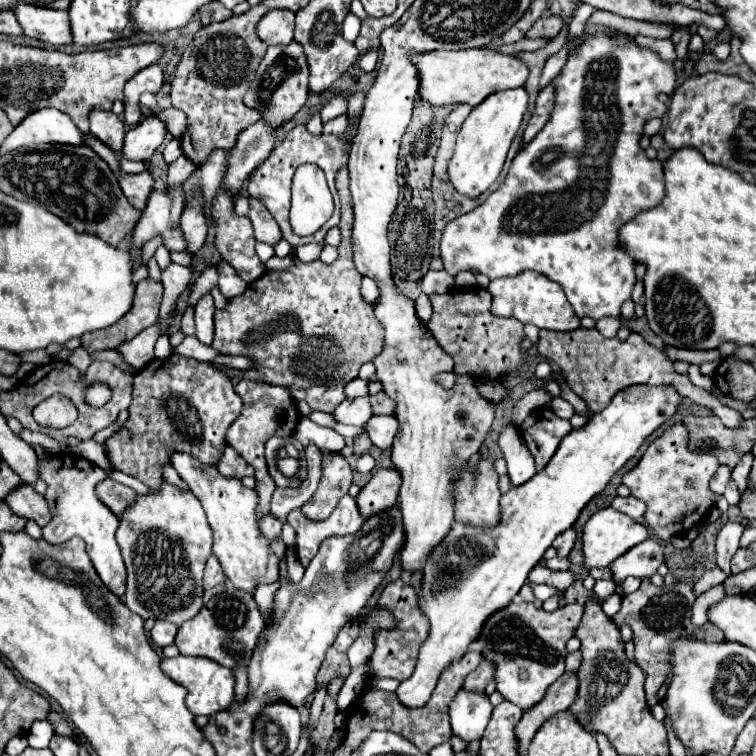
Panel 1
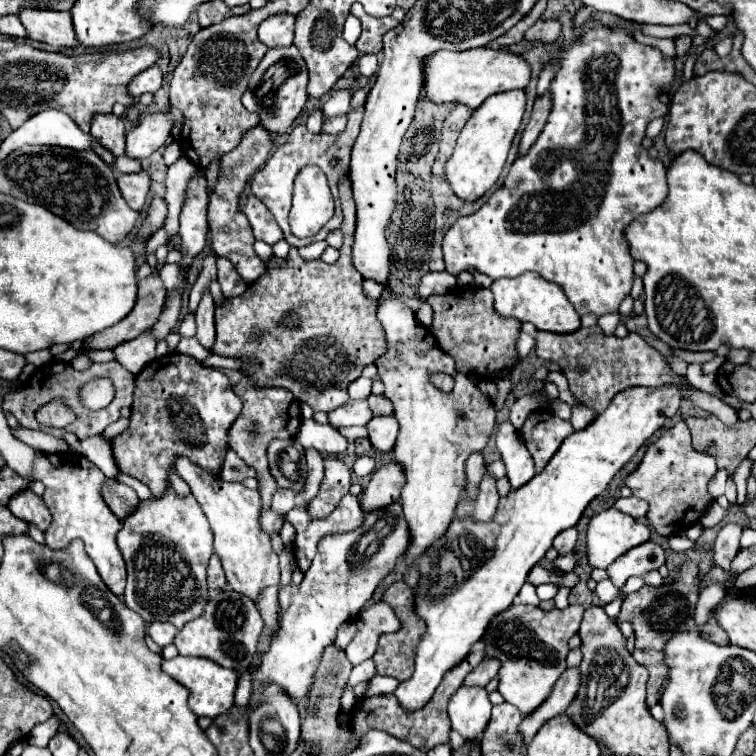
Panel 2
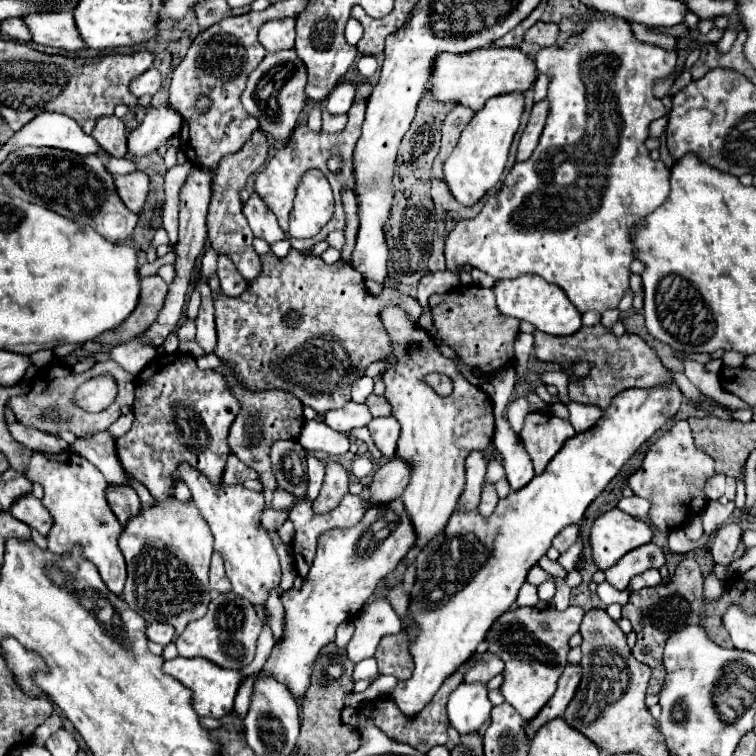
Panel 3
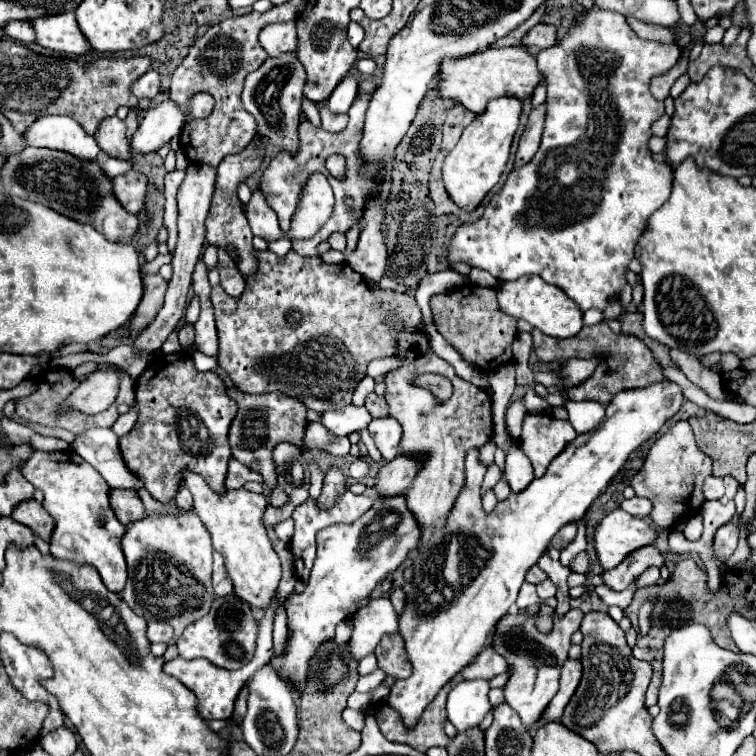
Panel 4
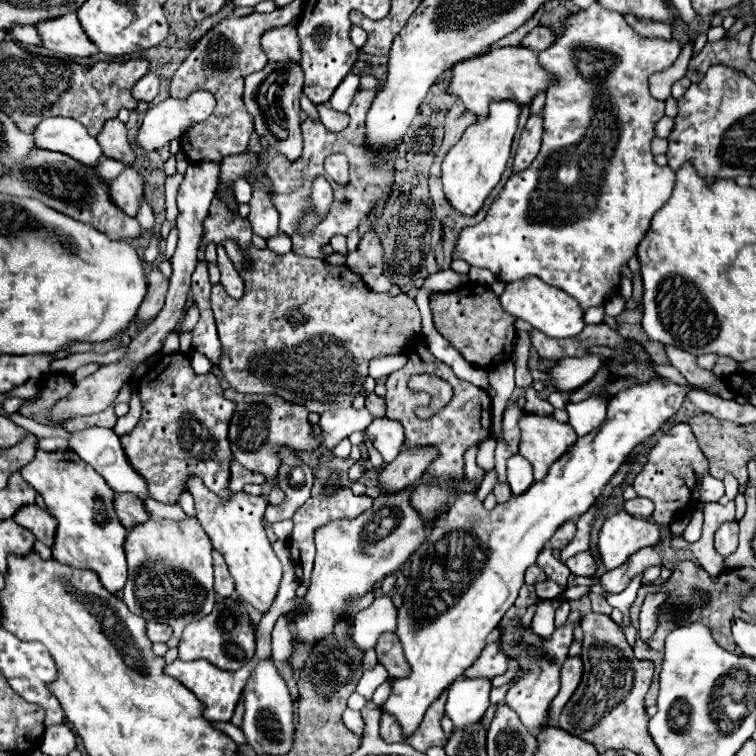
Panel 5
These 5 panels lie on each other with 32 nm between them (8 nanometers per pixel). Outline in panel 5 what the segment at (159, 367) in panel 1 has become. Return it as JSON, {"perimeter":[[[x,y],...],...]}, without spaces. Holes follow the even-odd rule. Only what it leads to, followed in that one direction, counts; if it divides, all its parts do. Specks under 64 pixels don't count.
{"perimeter":[[[160,354],[148,372],[138,382],[138,396],[142,402],[142,416],[136,428],[130,434],[120,436],[124,454],[130,466],[146,480],[148,492],[154,500],[164,504],[176,504],[182,490],[186,490],[188,476],[200,476],[204,484],[218,496],[226,498],[228,490],[228,464],[232,460],[230,444],[228,444],[228,424],[234,416],[236,404],[224,398],[224,390],[216,374],[196,374],[188,354]]]}

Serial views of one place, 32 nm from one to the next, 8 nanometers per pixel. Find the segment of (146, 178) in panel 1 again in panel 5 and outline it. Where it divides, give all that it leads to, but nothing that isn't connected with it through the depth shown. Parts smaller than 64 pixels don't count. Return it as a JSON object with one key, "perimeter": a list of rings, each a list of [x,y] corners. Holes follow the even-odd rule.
{"perimeter":[[[130,166],[110,184],[110,188],[114,204],[118,204],[118,208],[122,208],[128,216],[136,216],[144,196],[144,176]]]}

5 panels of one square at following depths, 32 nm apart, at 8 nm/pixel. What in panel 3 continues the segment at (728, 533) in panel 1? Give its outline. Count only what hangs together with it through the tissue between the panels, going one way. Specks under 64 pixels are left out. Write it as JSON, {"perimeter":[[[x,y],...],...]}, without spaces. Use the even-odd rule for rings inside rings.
{"perimeter":[[[728,522],[718,530],[716,540],[712,544],[712,550],[710,550],[716,564],[722,564],[724,568],[730,566],[732,556],[740,544],[740,536],[742,536],[742,528],[734,522]]]}

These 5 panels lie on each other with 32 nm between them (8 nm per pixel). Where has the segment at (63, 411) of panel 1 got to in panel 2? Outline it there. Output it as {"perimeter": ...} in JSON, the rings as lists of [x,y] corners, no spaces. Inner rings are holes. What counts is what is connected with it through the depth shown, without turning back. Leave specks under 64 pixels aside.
{"perimeter":[[[54,398],[48,404],[42,404],[36,410],[36,420],[40,424],[46,426],[54,426],[54,428],[66,428],[68,424],[72,424],[76,420],[76,414],[70,406],[66,406],[62,400]]]}

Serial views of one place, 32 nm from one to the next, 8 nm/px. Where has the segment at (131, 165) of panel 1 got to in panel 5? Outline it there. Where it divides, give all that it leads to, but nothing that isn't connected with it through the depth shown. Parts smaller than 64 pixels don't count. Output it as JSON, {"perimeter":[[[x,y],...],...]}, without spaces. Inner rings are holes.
{"perimeter":[[[104,158],[100,164],[100,176],[104,176],[104,180],[112,182],[122,170],[126,170],[126,164],[120,160],[112,160],[112,158]]]}

